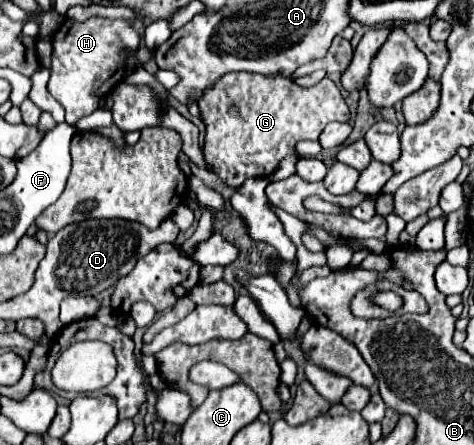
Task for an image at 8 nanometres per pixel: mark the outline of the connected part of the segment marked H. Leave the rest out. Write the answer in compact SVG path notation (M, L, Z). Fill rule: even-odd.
M90 17L84 23L66 19L58 31L54 33L54 55L52 55L52 71L48 81L48 91L52 97L66 109L66 121L74 125L80 117L86 117L98 109L98 99L108 95L118 83L122 83L122 69L124 69L124 55L122 49L138 49L140 35L130 27L124 19L104 19L104 17Z

